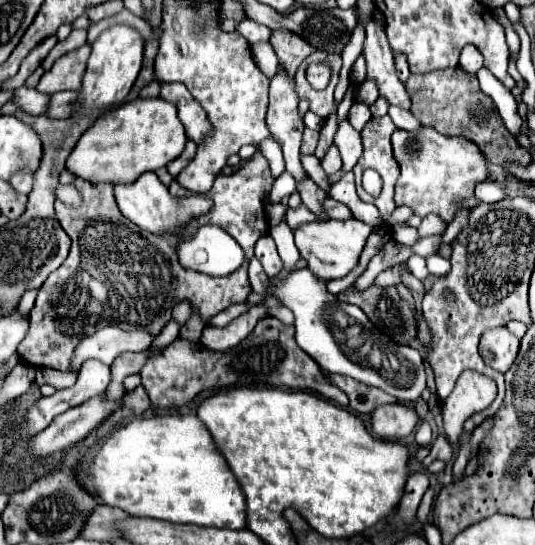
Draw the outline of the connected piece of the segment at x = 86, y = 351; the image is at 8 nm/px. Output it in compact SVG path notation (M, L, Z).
M118 326L100 328L96 334L86 336L80 342L72 358L72 370L78 372L82 362L88 358L98 358L110 366L118 354L144 352L152 346L152 342L154 342L154 336L142 328L134 328L134 330L122 330Z

